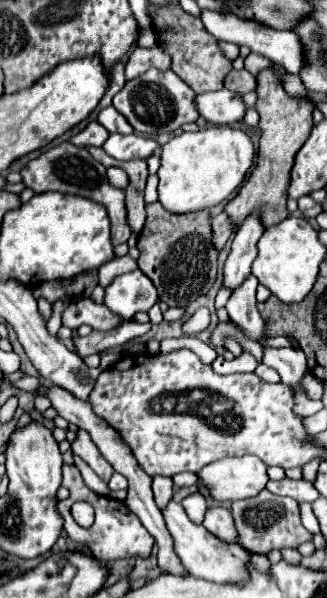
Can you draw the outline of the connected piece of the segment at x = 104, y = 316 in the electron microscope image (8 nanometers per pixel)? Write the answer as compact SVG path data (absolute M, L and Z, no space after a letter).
M91 298L71 302L63 312L63 326L67 328L79 328L81 324L89 324L95 330L111 330L117 328L121 322L123 318L119 314L111 312L103 304L95 304Z

